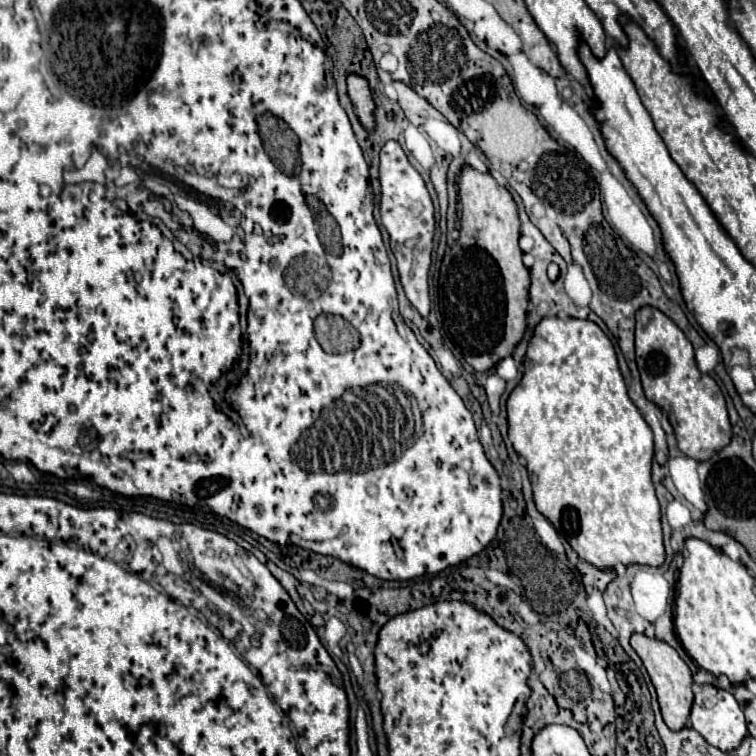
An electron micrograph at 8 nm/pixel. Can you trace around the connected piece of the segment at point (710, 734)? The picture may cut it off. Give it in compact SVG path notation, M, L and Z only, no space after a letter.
M702 685L694 693L694 707L690 715L690 725L696 729L710 745L718 747L720 751L732 751L738 749L742 739L746 737L746 721L744 721L744 711L740 709L738 701L734 699L732 693L716 689L714 685Z

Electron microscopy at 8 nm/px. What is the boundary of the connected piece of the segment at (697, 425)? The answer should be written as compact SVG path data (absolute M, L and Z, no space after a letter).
M642 307L636 313L636 363L648 401L666 411L674 427L680 451L694 461L708 461L732 439L732 425L724 395L718 383L700 373L694 361L694 347L678 325L656 307Z

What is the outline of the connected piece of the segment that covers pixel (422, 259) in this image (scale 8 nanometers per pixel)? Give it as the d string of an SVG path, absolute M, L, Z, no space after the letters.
M388 141L380 151L380 183L382 183L382 203L380 215L382 225L390 235L390 247L396 257L400 283L406 291L410 303L420 311L422 317L430 311L428 295L428 271L430 271L430 253L434 237L434 205L420 173L408 163L406 153L398 141Z

